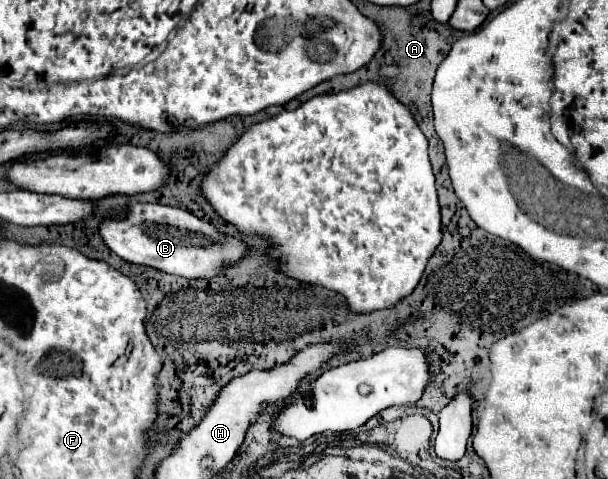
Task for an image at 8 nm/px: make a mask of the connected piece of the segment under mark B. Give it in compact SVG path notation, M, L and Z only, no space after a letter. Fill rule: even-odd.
M129 203L125 217L101 219L97 233L121 259L187 279L213 277L219 269L239 261L245 251L245 245L239 239L219 233L213 225L197 219L189 211L159 203Z

